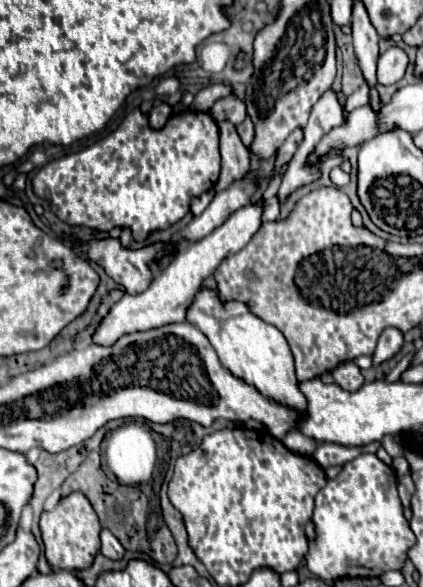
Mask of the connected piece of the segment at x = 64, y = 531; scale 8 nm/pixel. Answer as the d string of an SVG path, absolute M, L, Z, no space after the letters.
M74 491L60 499L60 503L52 511L44 511L40 517L40 531L44 539L44 555L52 569L86 569L94 561L94 555L100 549L100 521L90 505L88 497L80 491Z

